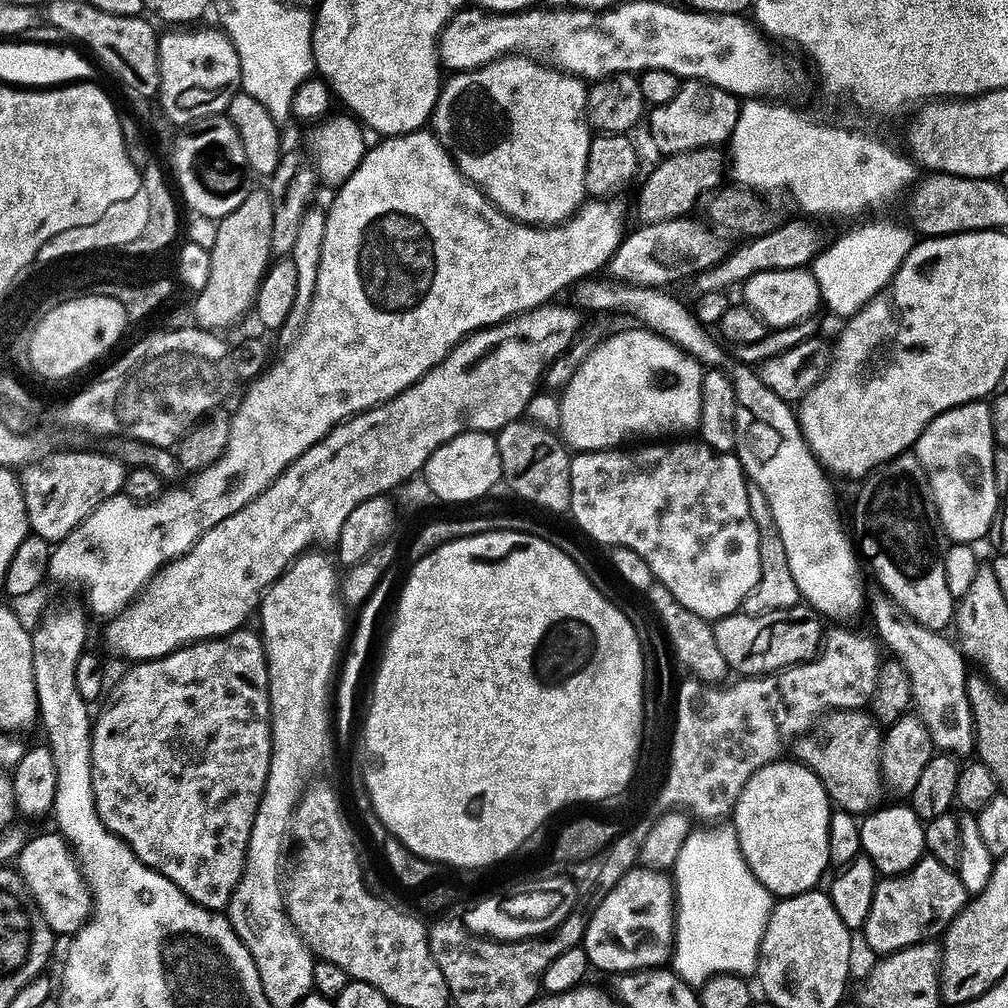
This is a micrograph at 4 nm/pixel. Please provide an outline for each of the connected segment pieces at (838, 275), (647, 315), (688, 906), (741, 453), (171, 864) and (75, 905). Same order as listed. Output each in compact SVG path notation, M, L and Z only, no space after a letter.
M876 220L864 224L845 234L841 240L834 239L827 245L824 251L816 258L811 265L810 271L815 276L820 294L826 308L829 308L836 316L851 318L861 312L869 302L883 292L892 283L893 277L904 264L906 258L913 251L918 243L918 236L911 227L903 228L900 224L891 224L888 220Z
M620 286L618 300L626 302L628 306L624 314L631 319L637 320L637 325L643 326L647 331L655 332L657 336L665 336L672 344L678 345L688 356L709 369L720 368L727 362L728 356L723 348L714 340L707 327L696 319L695 311L688 308L680 300L671 296L671 291L661 288L638 288L631 286Z
M708 826L703 830L693 831L676 859L676 942L671 971L689 982L703 982L726 972L755 977L774 897L750 870L735 827Z
M739 362L733 365L726 376L741 411L740 421L736 424L734 454L744 467L745 476L755 487L757 484L761 494L768 499L772 520L784 543L784 556L789 564L786 571L794 578L807 607L821 617L850 622L848 620L863 608L865 611L866 592L864 596L858 548L853 537L844 533L844 524L840 521L840 512L828 485L829 477L822 471L812 447L808 445L793 405L778 398L778 394L762 382L755 367Z
M248 630L241 631L239 634L222 636L215 640L202 640L199 644L189 644L188 647L180 648L177 652L170 654L166 658L136 662L129 668L132 669L117 682L116 689L113 692L111 689L107 693L106 699L102 704L104 709L100 713L97 711L94 716L92 726L92 789L94 790L94 798L98 806L98 814L102 818L102 822L108 827L108 830L118 838L125 840L134 850L136 857L147 868L152 868L158 874L170 878L170 882L174 882L174 886L178 886L178 890L185 892L198 906L208 909L209 912L223 913L227 909L229 902L234 898L234 890L242 882L242 874L244 873L244 867L248 858L250 834L254 830L254 822L256 821L256 815L260 809L260 803L264 797L266 782L270 774L270 762L272 761L272 711L270 710L270 698L268 697L268 676L260 676L260 680L256 680L256 648L252 648L252 644L248 644Z
M33 835L22 850L18 871L28 887L32 901L40 907L40 913L44 915L50 930L57 937L75 937L92 919L92 892L84 880L84 873L80 870L75 851L63 836Z

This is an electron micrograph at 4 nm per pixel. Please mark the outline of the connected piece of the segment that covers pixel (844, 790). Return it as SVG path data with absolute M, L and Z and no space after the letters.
M864 710L833 712L823 724L824 736L809 734L795 741L795 759L815 771L826 794L839 811L851 812L857 818L863 817L877 807L880 788L885 787L882 770L885 733Z

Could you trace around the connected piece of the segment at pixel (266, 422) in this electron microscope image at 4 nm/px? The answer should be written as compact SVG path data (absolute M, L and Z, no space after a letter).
M431 130L411 132L408 136L394 136L380 142L365 156L364 161L358 166L358 170L345 184L340 185L335 193L336 201L332 208L327 209L328 221L326 222L326 246L322 246L322 266L318 270L318 286L316 297L312 303L312 309L308 320L304 323L304 330L295 337L292 349L281 358L280 364L274 363L264 372L259 379L251 381L248 393L240 404L240 409L235 410L231 417L232 433L229 436L227 451L205 470L195 473L187 486L183 484L171 487L163 491L160 496L152 501L142 502L132 500L123 494L108 499L100 507L101 516L95 516L88 520L87 527L76 528L60 544L55 545L52 553L50 576L60 584L72 584L75 580L84 580L86 587L90 588L92 604L96 612L103 618L111 618L118 612L123 612L144 591L145 586L168 563L191 552L193 546L210 529L216 528L226 518L230 518L244 505L260 497L270 485L279 478L284 471L293 464L298 457L306 454L319 441L324 440L334 431L339 424L345 423L361 412L369 412L380 405L388 404L410 387L414 387L428 372L434 370L442 363L453 350L468 337L492 328L496 325L515 320L525 312L534 311L544 305L551 305L556 295L563 288L577 282L581 283L587 278L595 277L602 269L607 269L617 250L623 244L626 237L626 204L618 198L596 198L589 201L579 212L565 224L555 226L533 226L522 224L519 220L513 220L506 213L500 211L475 184L464 177L455 156L445 148L439 136Z

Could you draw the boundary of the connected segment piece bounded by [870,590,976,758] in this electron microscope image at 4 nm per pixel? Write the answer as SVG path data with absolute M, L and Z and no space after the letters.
M876 590L870 596L870 612L872 620L876 623L876 632L879 643L892 651L891 655L900 661L912 683L912 704L915 713L920 717L927 729L930 730L933 747L941 753L953 755L957 758L968 758L975 753L976 727L973 724L973 708L970 706L970 694L967 693L968 679L970 677L969 661L955 643L947 640L947 635L932 632L923 628L916 620L911 618L897 606L882 590Z

